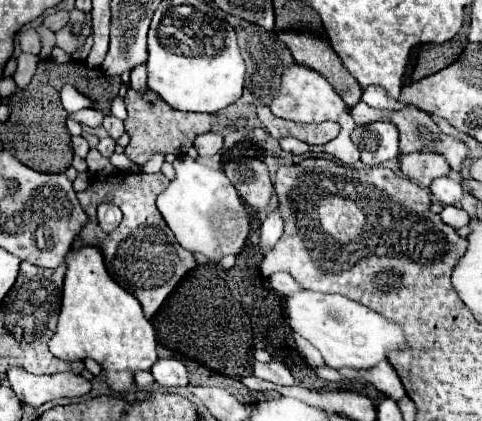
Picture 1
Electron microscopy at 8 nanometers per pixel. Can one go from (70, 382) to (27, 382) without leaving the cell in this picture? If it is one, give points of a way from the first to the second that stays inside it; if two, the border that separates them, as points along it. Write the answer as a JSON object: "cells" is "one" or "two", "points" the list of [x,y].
{"cells":"one","points":[[48,387]]}

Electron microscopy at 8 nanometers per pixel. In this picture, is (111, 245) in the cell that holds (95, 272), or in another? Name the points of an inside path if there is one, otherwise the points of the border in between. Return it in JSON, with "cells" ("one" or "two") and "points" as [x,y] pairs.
{"cells":"two","points":[[79,248],[87,246],[98,248],[99,252],[102,252],[103,264],[105,264],[110,277],[122,289],[130,292]]}

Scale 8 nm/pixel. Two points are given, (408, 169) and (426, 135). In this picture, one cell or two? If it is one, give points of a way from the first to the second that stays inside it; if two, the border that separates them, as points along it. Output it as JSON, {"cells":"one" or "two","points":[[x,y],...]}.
{"cells":"two","points":[[401,154],[438,153],[438,155],[442,155],[442,157],[446,159],[448,165],[450,165],[450,167],[453,170]]}

